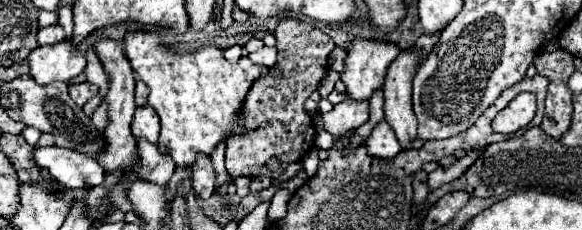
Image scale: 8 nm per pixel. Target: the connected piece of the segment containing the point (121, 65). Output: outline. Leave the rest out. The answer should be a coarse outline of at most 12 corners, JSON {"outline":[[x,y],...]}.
{"outline":[[118,42],[96,44],[108,76],[110,124],[98,162],[136,168],[134,72]]}

